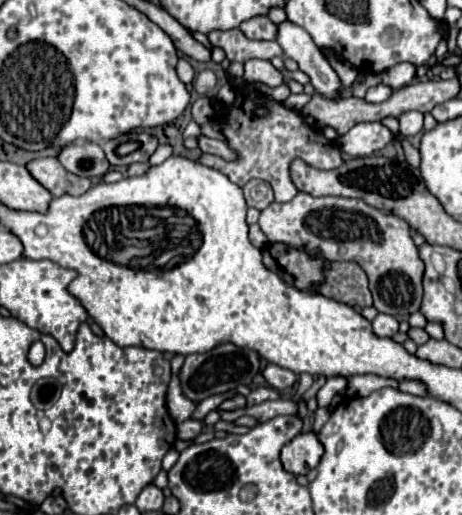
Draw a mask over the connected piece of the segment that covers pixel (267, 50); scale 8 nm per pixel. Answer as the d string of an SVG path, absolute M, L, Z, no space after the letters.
M240 29L214 31L208 33L208 39L214 47L224 49L230 61L238 63L244 63L248 59L272 59L276 55L282 55L282 49L276 41L250 41Z

